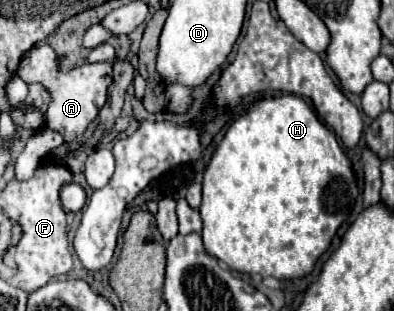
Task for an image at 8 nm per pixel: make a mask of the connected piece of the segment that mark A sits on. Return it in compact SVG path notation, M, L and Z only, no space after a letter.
M37 45L23 55L17 75L21 75L21 79L25 79L27 83L45 85L45 89L51 95L51 105L49 105L45 123L53 131L59 131L65 143L73 143L77 135L85 133L85 129L99 115L99 109L105 105L107 87L113 81L113 65L111 63L85 63L67 73L61 73L56 57L55 51L49 45Z

